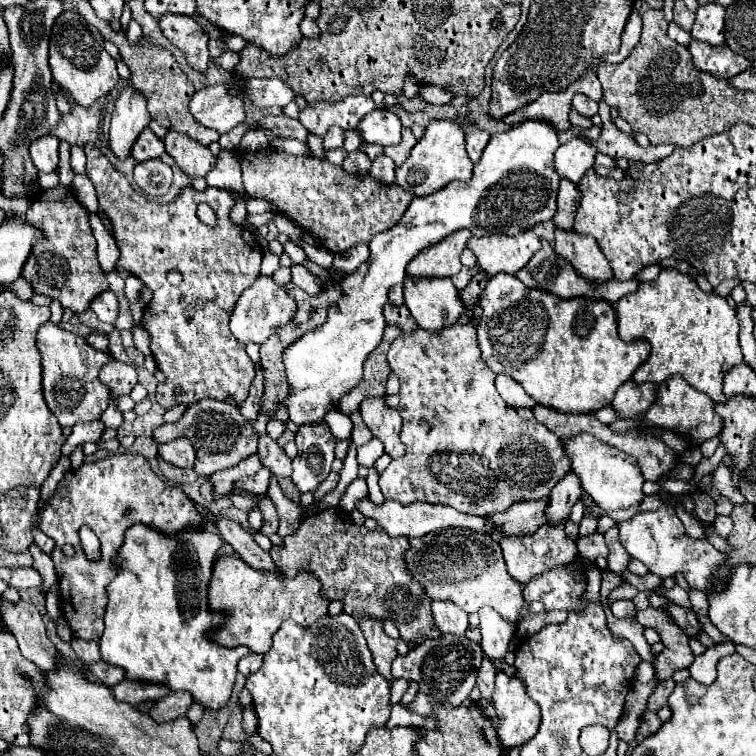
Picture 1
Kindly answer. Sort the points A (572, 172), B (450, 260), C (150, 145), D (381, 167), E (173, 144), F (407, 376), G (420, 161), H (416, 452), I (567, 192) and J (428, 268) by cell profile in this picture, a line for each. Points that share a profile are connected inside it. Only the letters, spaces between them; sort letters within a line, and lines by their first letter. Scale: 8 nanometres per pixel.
A
B J
C
D
E
F H
G
I

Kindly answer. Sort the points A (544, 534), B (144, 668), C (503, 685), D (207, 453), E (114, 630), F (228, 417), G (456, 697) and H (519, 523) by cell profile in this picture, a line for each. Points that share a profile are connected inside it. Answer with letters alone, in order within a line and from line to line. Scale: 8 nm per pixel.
A
B E
C
D F
G
H

